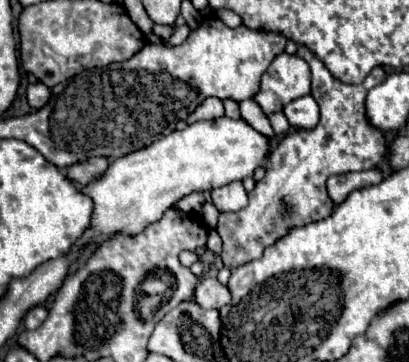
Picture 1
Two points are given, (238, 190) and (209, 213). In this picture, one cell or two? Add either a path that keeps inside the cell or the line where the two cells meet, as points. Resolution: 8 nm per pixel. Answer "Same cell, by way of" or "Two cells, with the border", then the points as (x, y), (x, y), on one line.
Two cells, with the border (211, 191), (212, 202), (221, 213)

